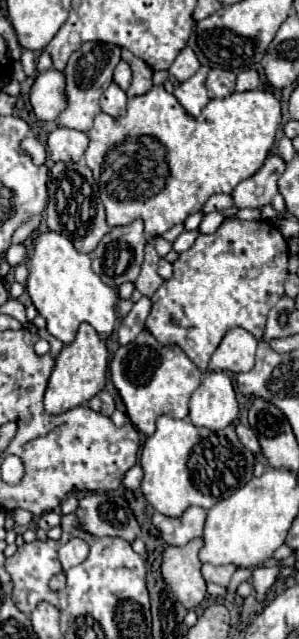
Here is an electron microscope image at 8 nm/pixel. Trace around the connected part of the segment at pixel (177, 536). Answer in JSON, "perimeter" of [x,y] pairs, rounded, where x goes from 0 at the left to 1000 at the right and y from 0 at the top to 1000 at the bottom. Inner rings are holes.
{"perimeter":[[[662,792],[629,795],[602,811],[562,811],[535,801],[508,804],[508,820],[535,833],[542,845],[569,854],[615,854],[642,842],[676,839],[689,801]]]}

